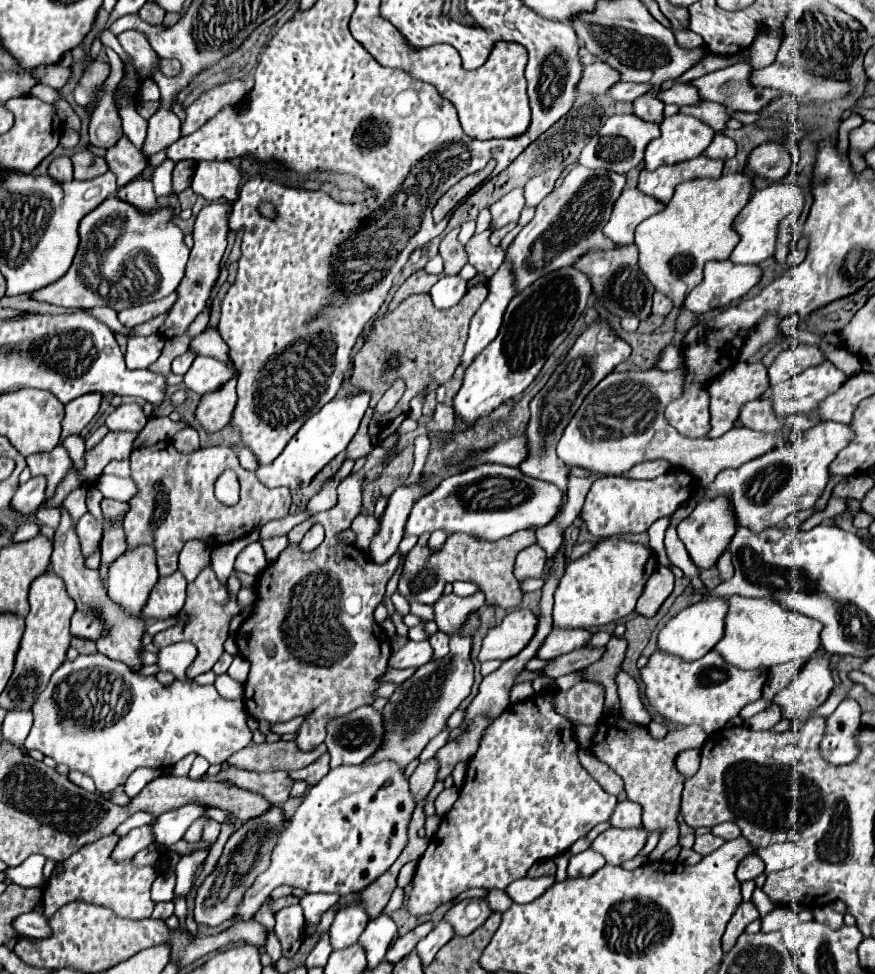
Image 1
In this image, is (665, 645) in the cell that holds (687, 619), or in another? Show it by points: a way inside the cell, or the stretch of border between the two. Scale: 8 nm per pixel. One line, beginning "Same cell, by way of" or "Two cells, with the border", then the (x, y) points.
Same cell, by way of (672, 631)

